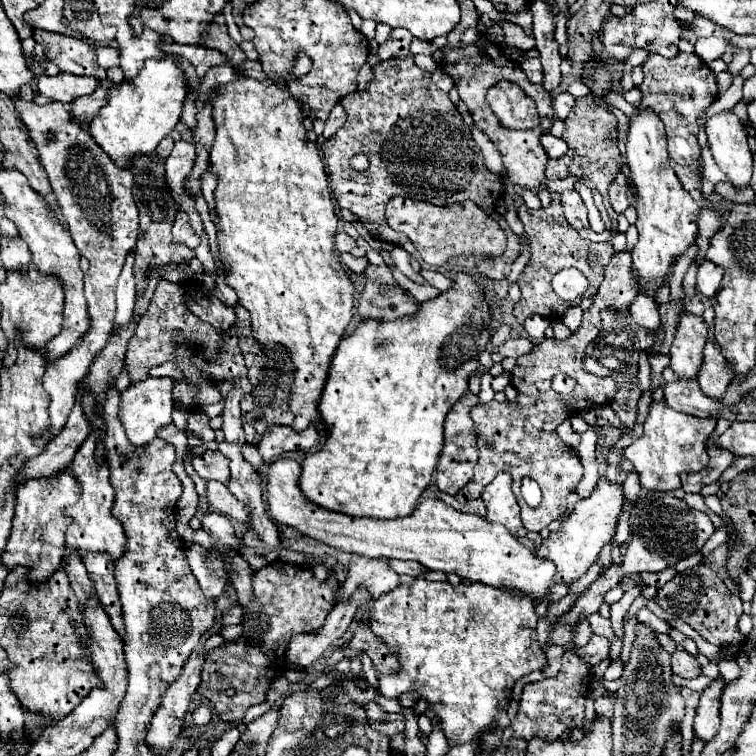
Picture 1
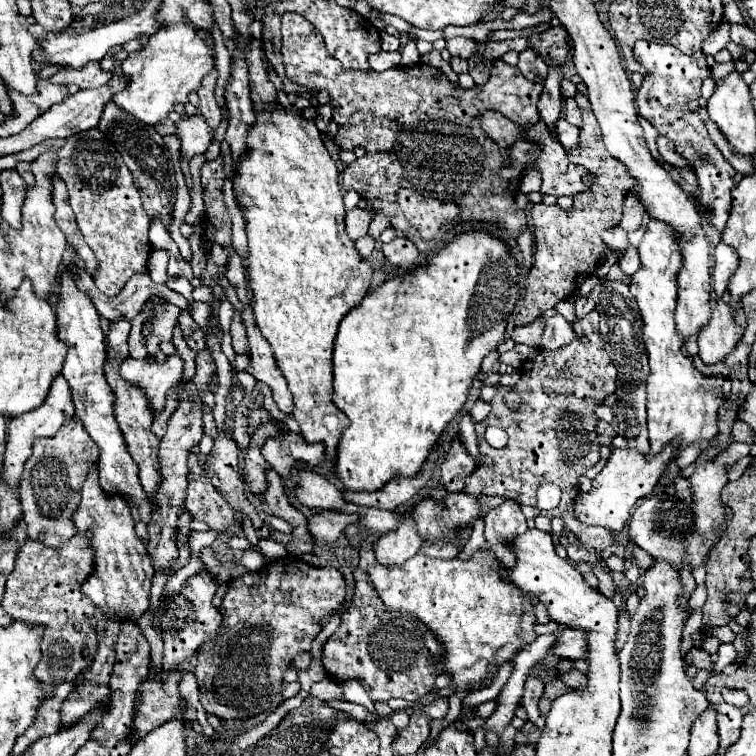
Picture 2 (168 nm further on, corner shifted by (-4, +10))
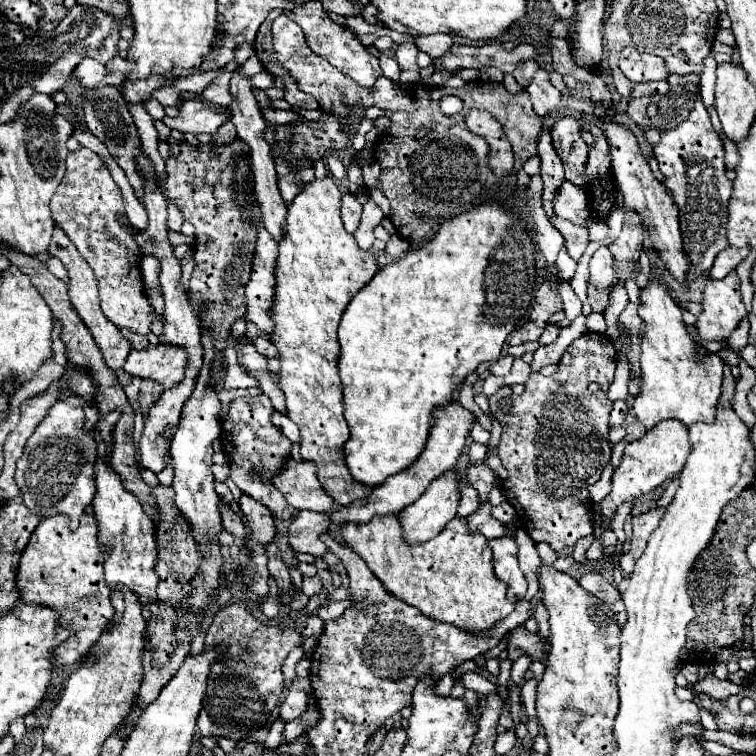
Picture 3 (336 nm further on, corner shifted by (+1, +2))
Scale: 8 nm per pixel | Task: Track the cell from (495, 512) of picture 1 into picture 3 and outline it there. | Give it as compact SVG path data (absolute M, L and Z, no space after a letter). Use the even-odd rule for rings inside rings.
M515 523L505 525L507 533L499 539L489 541L489 549L493 551L493 569L501 581L509 585L509 599L515 599L517 595L527 591L525 575L519 569L517 563L517 545L515 545Z

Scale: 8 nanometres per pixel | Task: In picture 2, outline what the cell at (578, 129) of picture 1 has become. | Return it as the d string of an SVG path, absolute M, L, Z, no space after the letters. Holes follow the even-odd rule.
M578 83L578 95L574 97L578 109L582 111L584 125L580 129L580 147L568 151L568 159L572 163L582 165L588 169L594 179L594 191L586 191L574 197L574 209L566 215L558 205L532 205L530 209L530 223L534 229L534 267L530 269L528 283L524 287L524 295L518 303L516 311L516 325L528 325L542 317L548 309L556 307L562 299L568 299L588 275L602 263L602 259L610 253L608 247L602 243L600 233L612 229L620 223L622 205L626 193L630 193L634 179L628 175L628 169L602 145L602 135L598 129L598 121L590 109L586 85Z

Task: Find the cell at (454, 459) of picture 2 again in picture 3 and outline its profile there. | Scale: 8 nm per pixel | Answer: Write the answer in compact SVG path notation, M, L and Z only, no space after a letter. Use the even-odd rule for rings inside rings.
M463 483L463 485L461 485L461 489L459 489L459 493L461 493L459 507L457 507L459 517L467 517L467 515L475 513L475 511L477 511L477 507L479 507L477 491L475 491L471 485L465 485L465 483Z

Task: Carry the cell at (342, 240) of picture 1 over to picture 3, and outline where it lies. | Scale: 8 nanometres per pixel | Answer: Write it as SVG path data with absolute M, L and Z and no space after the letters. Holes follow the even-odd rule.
M347 193L343 195L343 207L341 207L341 219L343 219L343 225L347 229L347 233L355 233L355 229L359 227L359 221L361 221L361 205L359 201L355 199L353 193Z

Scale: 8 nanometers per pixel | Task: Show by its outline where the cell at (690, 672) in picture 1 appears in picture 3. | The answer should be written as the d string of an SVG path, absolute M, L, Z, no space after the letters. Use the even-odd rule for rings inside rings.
M707 675L707 677L699 679L693 687L695 687L697 693L707 693L707 695L711 695L715 699L721 699L721 701L727 699L729 695L739 693L739 685L735 685L729 679L717 679L715 675Z

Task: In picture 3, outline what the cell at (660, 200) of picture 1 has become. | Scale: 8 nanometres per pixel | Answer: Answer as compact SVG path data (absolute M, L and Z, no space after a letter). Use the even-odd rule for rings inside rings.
M651 263L647 287L639 295L639 317L645 333L641 335L641 391L633 401L633 417L651 431L665 419L677 419L685 427L693 423L713 423L717 411L717 399L723 385L723 361L717 355L697 359L695 343L683 321L683 309L671 297L671 285L663 271Z

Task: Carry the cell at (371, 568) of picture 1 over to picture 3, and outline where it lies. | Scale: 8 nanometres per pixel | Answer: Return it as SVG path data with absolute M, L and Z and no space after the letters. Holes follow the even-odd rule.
M447 471L441 477L437 477L427 489L425 493L411 503L407 509L403 509L397 519L401 523L401 531L403 531L403 539L407 545L419 545L423 541L429 541L433 537L437 537L441 533L441 529L447 527L449 521L453 521L457 517L457 485L459 485L459 471Z

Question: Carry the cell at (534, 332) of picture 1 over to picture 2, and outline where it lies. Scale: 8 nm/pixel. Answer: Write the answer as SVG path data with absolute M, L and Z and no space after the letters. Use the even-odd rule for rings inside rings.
M544 317L536 319L534 323L530 323L530 325L526 325L526 327L514 327L514 331L512 331L510 337L512 337L514 343L538 347L542 333L544 333Z

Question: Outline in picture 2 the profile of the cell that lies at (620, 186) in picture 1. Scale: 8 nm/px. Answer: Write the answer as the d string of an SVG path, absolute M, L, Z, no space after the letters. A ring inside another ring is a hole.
M628 195L624 199L624 215L622 215L622 221L618 227L622 227L626 233L636 231L642 225L642 217L644 217L642 203L634 195Z

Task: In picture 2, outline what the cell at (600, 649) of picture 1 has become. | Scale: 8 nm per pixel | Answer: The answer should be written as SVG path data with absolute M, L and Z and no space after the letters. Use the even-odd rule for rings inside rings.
M562 629L550 653L560 659L570 659L570 661L584 659L586 657L586 633L580 633L576 629Z

